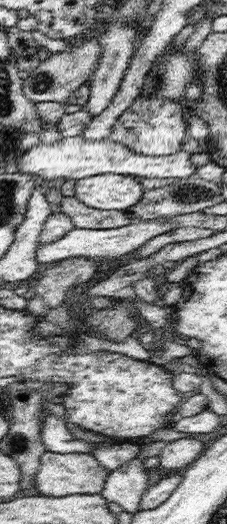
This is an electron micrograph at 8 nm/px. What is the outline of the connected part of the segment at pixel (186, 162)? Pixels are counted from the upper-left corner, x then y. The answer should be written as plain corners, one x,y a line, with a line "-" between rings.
81,136
61,137
53,145
38,144
19,158
19,169
22,173
33,174
40,180
81,180
100,174
120,174
143,178
175,178
187,179
193,177
197,167
191,163
192,153
180,150
169,156
145,156
125,148
121,143
105,138
91,141

